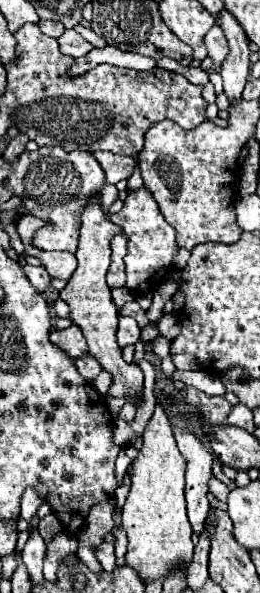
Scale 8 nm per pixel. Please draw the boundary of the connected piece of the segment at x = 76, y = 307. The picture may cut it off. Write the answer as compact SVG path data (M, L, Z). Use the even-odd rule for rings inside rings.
M90 200L82 214L82 228L80 228L80 242L76 250L78 268L68 280L66 288L60 290L60 298L70 306L70 318L76 326L80 326L86 342L88 352L100 362L100 366L112 376L112 386L108 390L114 398L124 398L134 404L134 408L142 406L142 370L136 364L128 364L122 358L122 350L116 342L116 330L118 330L118 310L112 302L110 288L106 284L106 270L110 266L110 240L114 234L118 234L120 228L112 224L102 208L100 200Z

